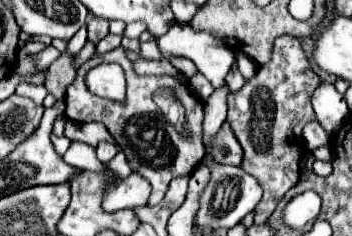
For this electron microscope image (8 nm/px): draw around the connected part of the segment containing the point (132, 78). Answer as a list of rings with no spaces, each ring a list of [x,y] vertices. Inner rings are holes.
[[[117,47],[117,49],[113,49],[113,51],[109,51],[109,53],[101,55],[101,57],[91,57],[87,63],[83,63],[79,67],[79,71],[77,71],[75,81],[67,87],[65,105],[67,105],[65,115],[69,119],[79,121],[79,123],[101,121],[107,127],[107,131],[111,133],[111,137],[117,141],[119,149],[125,153],[131,171],[139,173],[141,177],[145,177],[151,183],[151,195],[149,195],[149,201],[147,201],[149,207],[155,207],[155,205],[159,205],[163,201],[171,179],[181,177],[181,175],[191,175],[193,169],[201,163],[201,159],[205,155],[205,149],[203,149],[203,143],[201,143],[203,103],[197,97],[193,97],[193,93],[187,87],[183,87],[173,77],[155,77],[155,75],[151,75],[151,77],[139,77],[139,75],[135,75],[133,67],[131,67],[131,61],[127,59],[123,47]],[[95,59],[99,63],[117,63],[117,65],[123,67],[125,79],[127,79],[127,97],[125,97],[123,103],[97,97],[97,95],[93,95],[87,89],[85,75],[87,75],[89,69],[95,67]],[[161,87],[175,89],[175,95],[179,97],[179,101],[183,103],[183,107],[187,111],[195,111],[195,141],[179,135],[179,131],[167,123],[167,119],[163,117],[163,113],[159,111],[159,107],[153,103],[153,99],[151,99],[153,91],[161,89]]]

